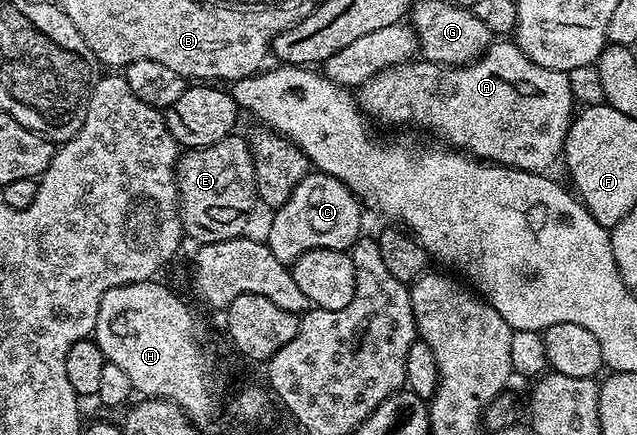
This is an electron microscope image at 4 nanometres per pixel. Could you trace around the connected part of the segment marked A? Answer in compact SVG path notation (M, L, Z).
M494 41L490 43L487 50L474 63L467 63L464 67L441 67L437 63L430 63L428 61L417 62L410 61L389 67L386 71L381 71L375 77L371 77L365 83L362 83L359 88L360 110L374 120L376 120L375 118L382 119L383 122L394 123L397 127L405 127L408 123L413 127L422 127L423 130L430 131L433 135L438 135L441 138L438 140L442 144L448 145L450 148L464 154L471 155L474 159L479 159L486 163L496 163L498 167L514 167L520 171L545 173L550 170L548 167L556 159L558 162L562 158L565 149L565 138L575 114L573 94L571 93L571 85L569 84L569 77L566 72L543 69L543 65L535 65L535 61L531 61L531 57L524 55L517 47L516 42L513 41Z

